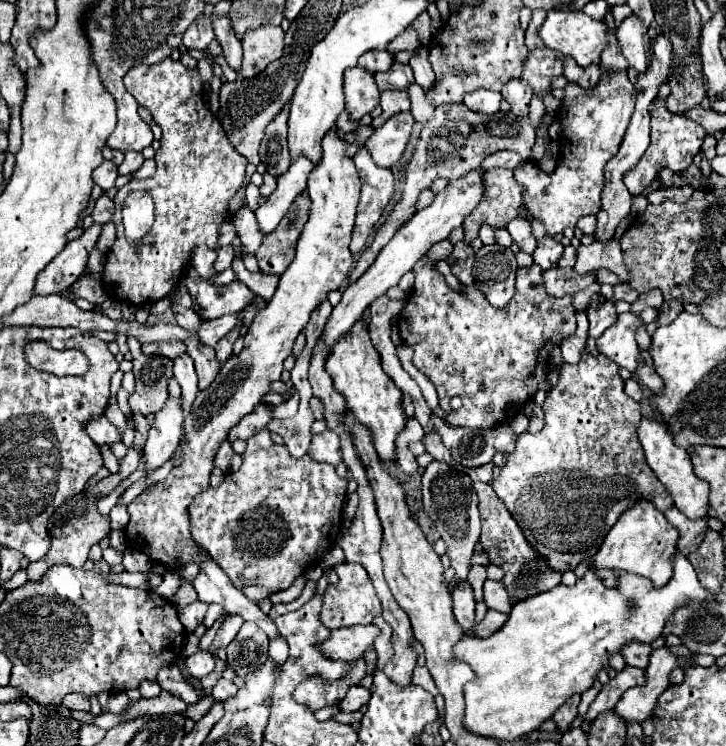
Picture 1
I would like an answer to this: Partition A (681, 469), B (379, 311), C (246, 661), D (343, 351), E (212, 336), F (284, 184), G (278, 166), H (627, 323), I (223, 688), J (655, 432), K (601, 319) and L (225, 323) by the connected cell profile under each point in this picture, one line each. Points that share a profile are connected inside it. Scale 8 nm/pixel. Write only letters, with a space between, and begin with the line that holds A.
A J
B
C
D
E L
F
G
H
I
K

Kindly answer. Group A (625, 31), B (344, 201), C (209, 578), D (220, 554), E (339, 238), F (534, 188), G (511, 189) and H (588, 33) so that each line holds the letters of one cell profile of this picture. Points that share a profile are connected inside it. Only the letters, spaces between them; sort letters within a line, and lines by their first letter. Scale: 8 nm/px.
A
B E
C
D
F
G
H

